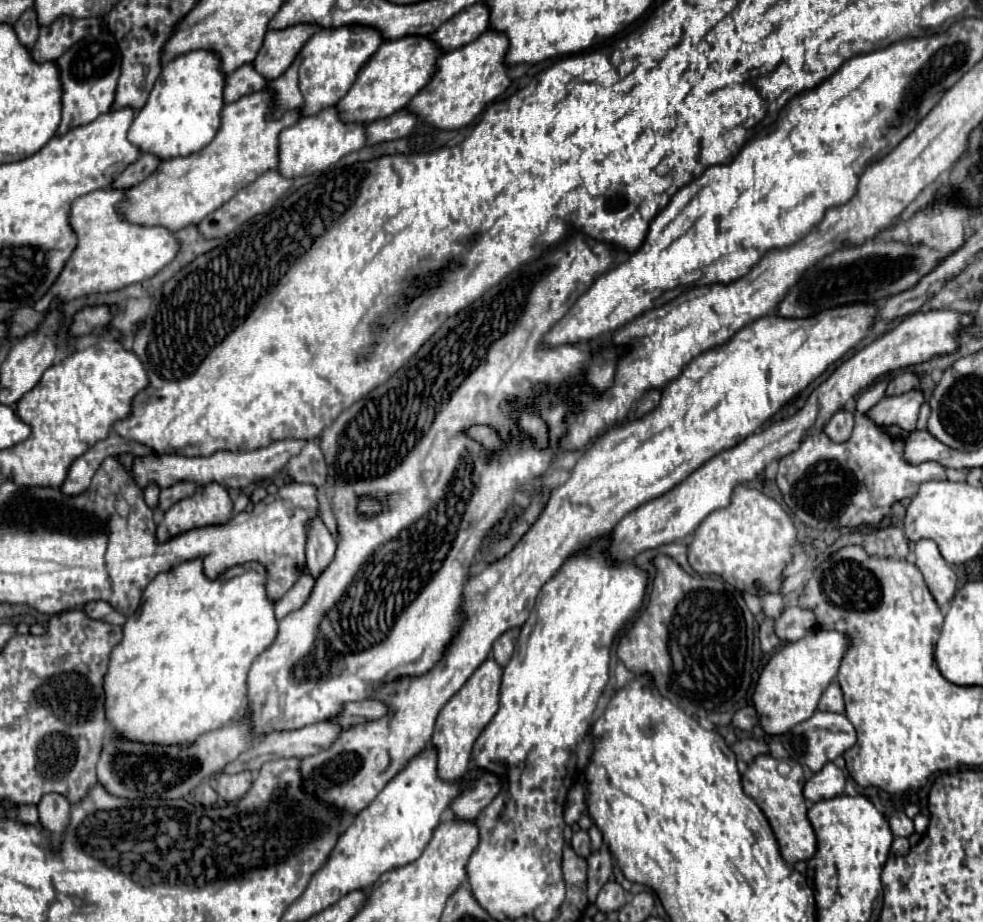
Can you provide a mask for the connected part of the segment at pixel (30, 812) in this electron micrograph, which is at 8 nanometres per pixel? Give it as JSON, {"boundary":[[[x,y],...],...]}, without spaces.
{"boundary":[[[34,805],[18,809],[18,821],[24,825],[38,825],[38,809]]]}

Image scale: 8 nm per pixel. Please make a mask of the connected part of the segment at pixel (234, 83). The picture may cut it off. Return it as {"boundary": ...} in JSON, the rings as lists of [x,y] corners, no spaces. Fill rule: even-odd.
{"boundary":[[[246,63],[244,67],[236,69],[234,73],[228,75],[228,91],[224,91],[224,99],[228,99],[228,103],[250,95],[252,91],[262,91],[268,85],[268,79],[262,77],[252,63]]]}

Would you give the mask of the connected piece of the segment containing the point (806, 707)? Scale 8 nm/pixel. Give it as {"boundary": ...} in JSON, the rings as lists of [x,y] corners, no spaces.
{"boundary":[[[816,631],[804,639],[784,645],[762,669],[752,695],[760,727],[768,735],[782,735],[794,725],[812,717],[822,691],[836,677],[846,649],[848,637],[838,631]]]}

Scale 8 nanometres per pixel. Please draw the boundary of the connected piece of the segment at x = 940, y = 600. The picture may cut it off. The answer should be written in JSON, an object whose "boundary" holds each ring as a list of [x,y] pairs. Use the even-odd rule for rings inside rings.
{"boundary":[[[922,539],[916,543],[916,567],[924,575],[924,581],[934,597],[934,601],[944,607],[956,591],[956,573],[948,567],[948,563],[942,559],[936,543],[930,539]]]}

